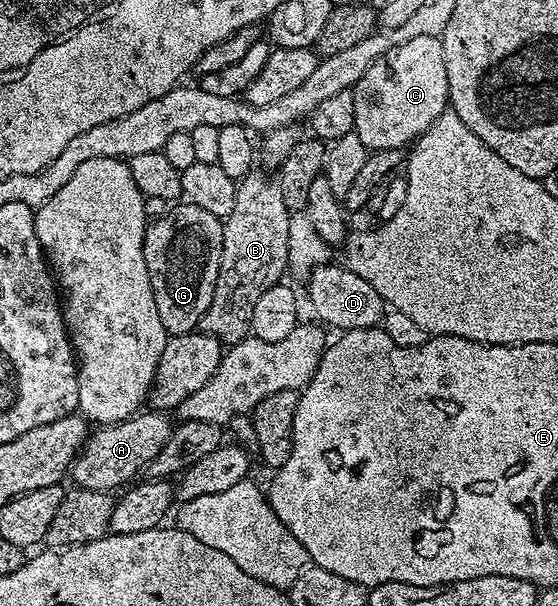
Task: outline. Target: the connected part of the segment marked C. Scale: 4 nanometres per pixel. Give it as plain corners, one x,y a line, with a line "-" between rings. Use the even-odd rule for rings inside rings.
423,36
422,38
410,38
410,42
402,42
394,45
352,89
354,94
354,130
358,138
370,150
378,148
404,148
416,141
449,107
448,103
448,79
446,78
446,58
442,54
442,42
439,36

